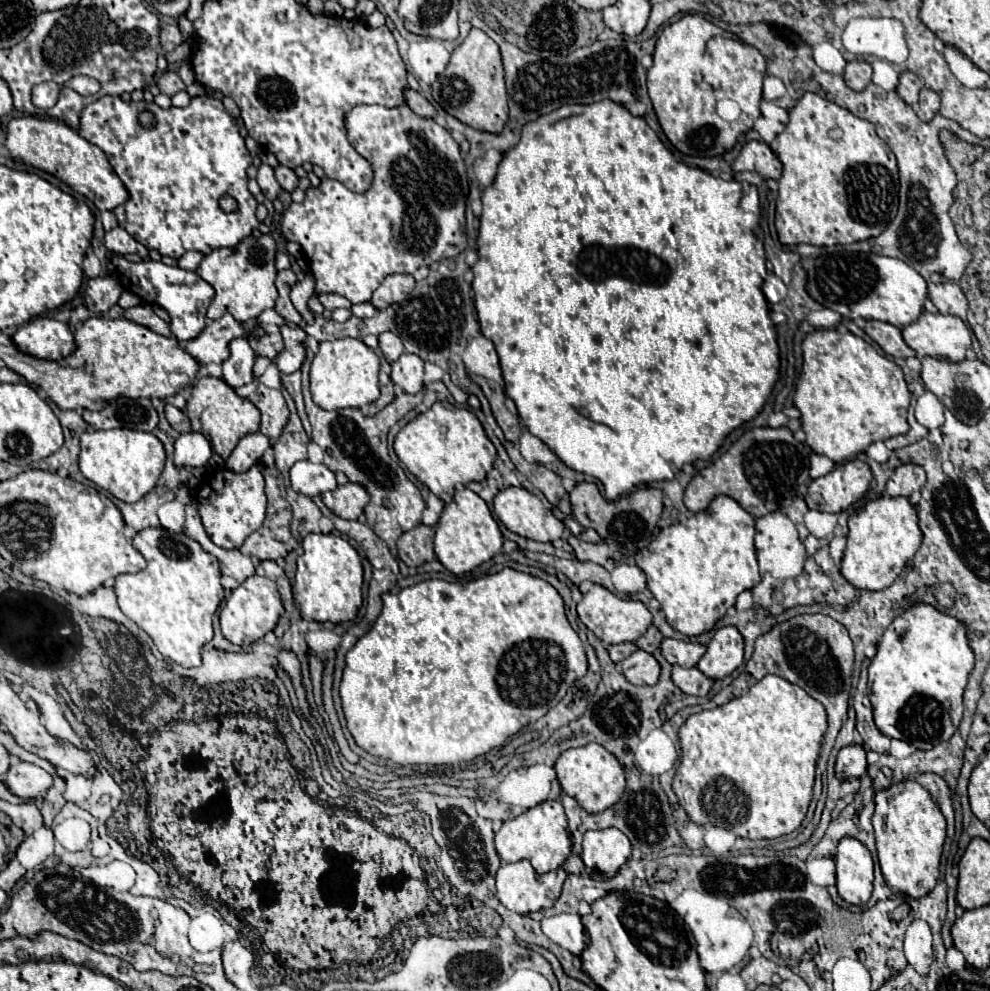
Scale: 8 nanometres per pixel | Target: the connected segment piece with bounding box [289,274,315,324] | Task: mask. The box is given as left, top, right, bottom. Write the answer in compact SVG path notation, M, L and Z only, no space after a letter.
M305 274L305 280L297 282L297 284L291 288L289 298L291 298L295 310L303 316L303 320L305 320L307 324L313 324L313 312L311 312L309 306L307 306L307 300L309 300L311 296L315 296L315 278L313 278L311 274Z

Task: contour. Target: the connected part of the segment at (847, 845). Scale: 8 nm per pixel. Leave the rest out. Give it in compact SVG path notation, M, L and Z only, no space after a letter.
M845 836L837 846L837 890L849 904L863 904L873 890L873 856L857 838Z

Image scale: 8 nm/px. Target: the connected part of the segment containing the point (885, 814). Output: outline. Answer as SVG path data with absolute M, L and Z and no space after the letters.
M901 780L877 792L873 828L879 866L889 888L911 898L925 896L937 882L939 858L945 844L945 818L929 790L919 782Z

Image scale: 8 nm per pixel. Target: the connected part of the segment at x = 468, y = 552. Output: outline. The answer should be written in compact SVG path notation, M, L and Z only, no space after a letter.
M461 486L455 490L455 496L449 504L445 504L445 510L435 526L435 554L439 562L451 570L453 574L465 574L473 570L475 566L491 560L503 546L501 530L491 516L489 506L481 496L471 492L469 488Z

